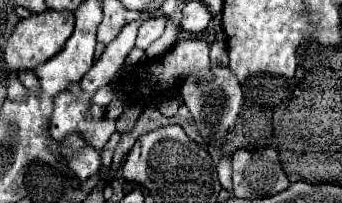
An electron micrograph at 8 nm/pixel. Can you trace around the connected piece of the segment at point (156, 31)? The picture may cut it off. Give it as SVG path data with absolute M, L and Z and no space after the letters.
M154 18L154 20L146 20L140 28L138 28L138 38L136 38L136 48L146 50L156 38L162 36L166 26L164 18Z

